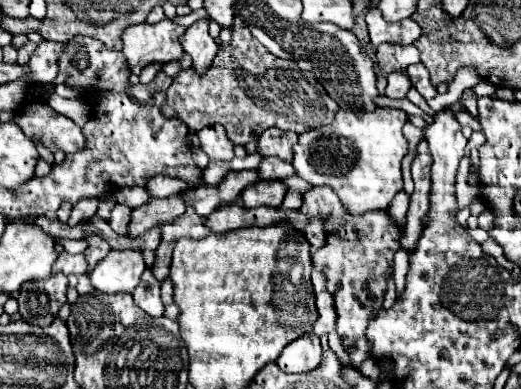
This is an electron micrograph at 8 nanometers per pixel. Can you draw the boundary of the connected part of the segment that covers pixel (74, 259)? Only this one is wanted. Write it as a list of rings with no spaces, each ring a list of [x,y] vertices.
[[[60,254],[52,267],[52,273],[57,274],[59,272],[66,276],[70,274],[81,275],[86,274],[88,270],[88,264],[84,254]]]

